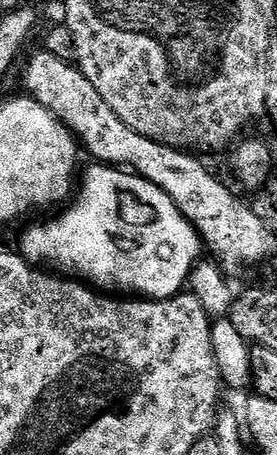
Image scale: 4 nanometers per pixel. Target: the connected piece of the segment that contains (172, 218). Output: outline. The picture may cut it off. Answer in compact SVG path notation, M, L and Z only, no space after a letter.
M93 164L86 172L85 183L82 186L80 183L75 201L67 209L69 208L58 218L31 227L22 236L19 247L21 257L41 268L68 272L102 291L140 296L145 300L175 298L186 289L190 274L202 257L200 254L203 254L203 243L201 235L181 215L167 192L163 192L140 174L126 172L108 164Z

